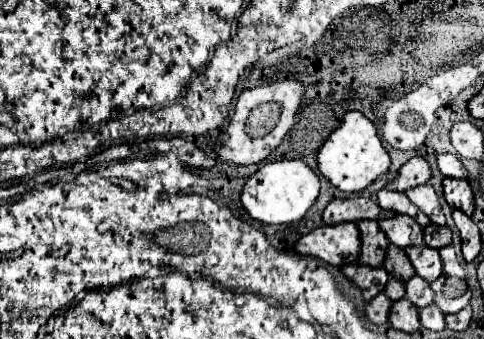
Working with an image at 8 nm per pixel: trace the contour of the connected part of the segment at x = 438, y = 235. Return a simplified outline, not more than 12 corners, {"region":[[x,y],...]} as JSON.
{"region":[[435,223],[423,229],[425,245],[433,249],[451,245],[449,227]]}

